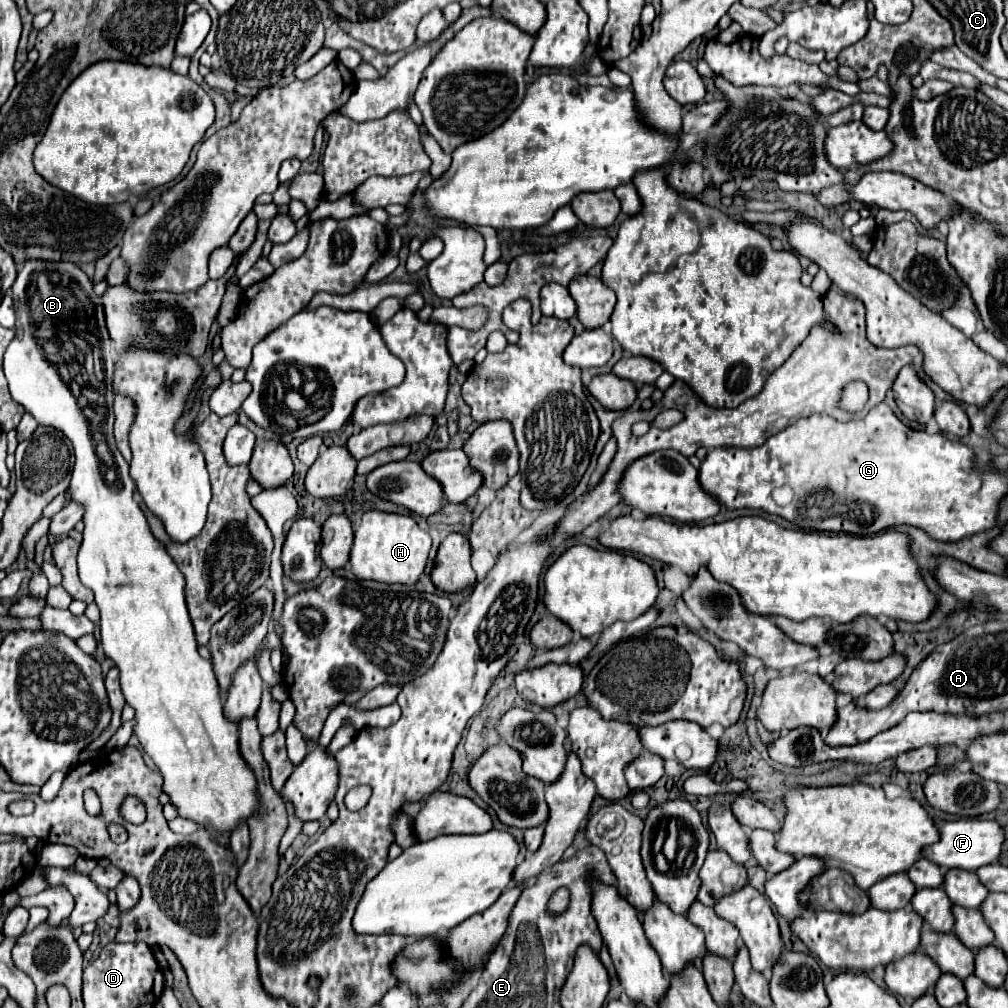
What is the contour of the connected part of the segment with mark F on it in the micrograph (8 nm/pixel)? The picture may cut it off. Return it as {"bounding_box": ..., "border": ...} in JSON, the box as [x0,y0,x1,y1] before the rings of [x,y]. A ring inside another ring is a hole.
{"bounding_box":[923,819,1005,871],"border":[[[959,819],[959,821],[947,821],[939,825],[941,839],[939,843],[925,847],[923,857],[937,863],[943,869],[967,869],[977,871],[983,865],[991,865],[999,861],[1005,833],[999,827],[997,821],[983,821],[983,819]]]}

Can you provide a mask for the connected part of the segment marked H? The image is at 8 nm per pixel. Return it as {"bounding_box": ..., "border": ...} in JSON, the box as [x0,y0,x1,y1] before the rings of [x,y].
{"bounding_box":[351,509,431,585],"border":[[[369,509],[363,513],[361,525],[355,529],[351,567],[355,577],[359,579],[411,585],[421,577],[429,549],[431,549],[431,537],[429,533],[419,529],[413,517]]]}

